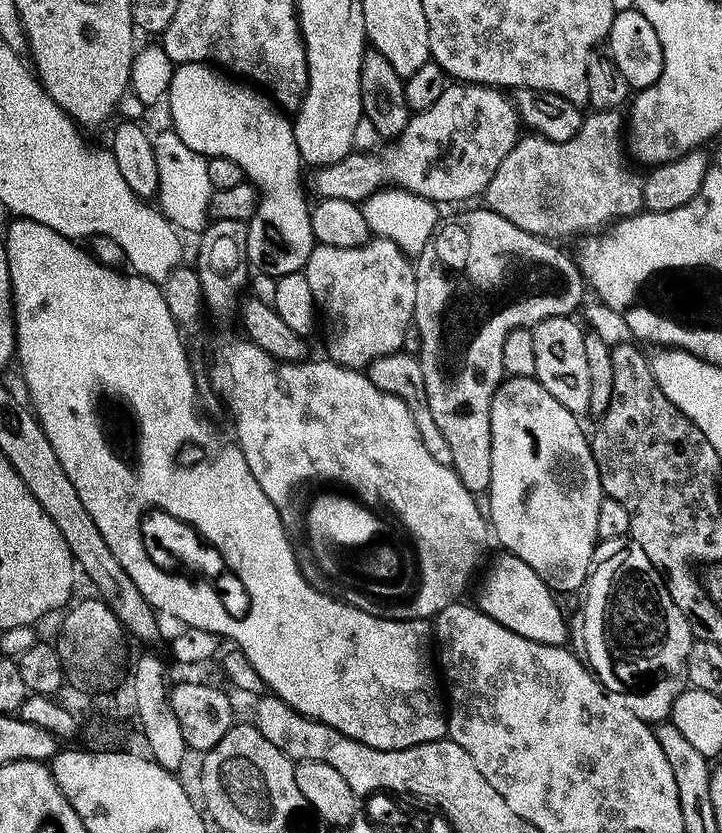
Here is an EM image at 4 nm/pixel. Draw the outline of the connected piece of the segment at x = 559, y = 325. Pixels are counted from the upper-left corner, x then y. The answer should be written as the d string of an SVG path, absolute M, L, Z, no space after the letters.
M555 316L534 325L534 379L543 388L550 390L552 397L562 402L566 410L580 418L588 412L590 406L590 370L586 367L585 329L574 321L567 316Z

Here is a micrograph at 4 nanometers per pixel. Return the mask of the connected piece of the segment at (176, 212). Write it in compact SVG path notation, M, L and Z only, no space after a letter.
M173 130L155 133L153 150L158 164L157 190L160 211L181 233L203 233L210 220L208 207L214 191L207 169L208 160L186 146Z

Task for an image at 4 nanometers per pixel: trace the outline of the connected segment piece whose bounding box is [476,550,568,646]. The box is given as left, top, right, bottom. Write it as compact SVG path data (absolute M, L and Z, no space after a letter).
M499 551L480 586L477 607L502 626L540 644L563 645L568 634L566 622L556 602L557 597L530 566L516 555Z

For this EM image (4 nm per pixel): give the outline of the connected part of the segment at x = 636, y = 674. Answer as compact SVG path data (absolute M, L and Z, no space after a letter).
M618 537L612 539L601 540L597 543L595 554L592 556L592 567L589 569L589 577L586 581L586 593L588 597L584 600L584 652L587 667L593 676L600 681L608 693L614 696L618 703L626 706L626 710L630 710L630 714L634 714L638 718L649 722L664 722L671 717L674 702L679 698L681 692L686 687L688 675L686 674L686 658L690 654L690 646L694 639L692 627L688 625L687 618L682 614L682 610L678 610L678 606L674 606L674 598L670 598L670 590L664 584L664 577L660 575L660 571L650 562L650 558L646 558L646 554L642 554L642 546L638 546L631 537Z

